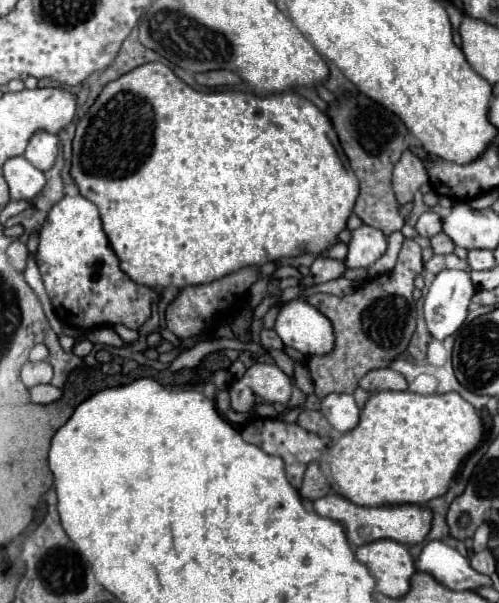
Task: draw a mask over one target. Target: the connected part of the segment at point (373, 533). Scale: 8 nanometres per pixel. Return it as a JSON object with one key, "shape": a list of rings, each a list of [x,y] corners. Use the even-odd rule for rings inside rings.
{"shape":[[[327,494],[319,500],[313,502],[313,510],[319,516],[327,516],[337,520],[339,524],[343,524],[347,540],[351,546],[363,546],[381,538],[391,538],[397,540],[401,544],[419,544],[427,532],[431,530],[431,512],[423,506],[413,506],[413,504],[403,504],[403,506],[379,506],[379,508],[365,508],[365,506],[357,506],[349,500],[345,500],[343,496],[337,494]]]}

